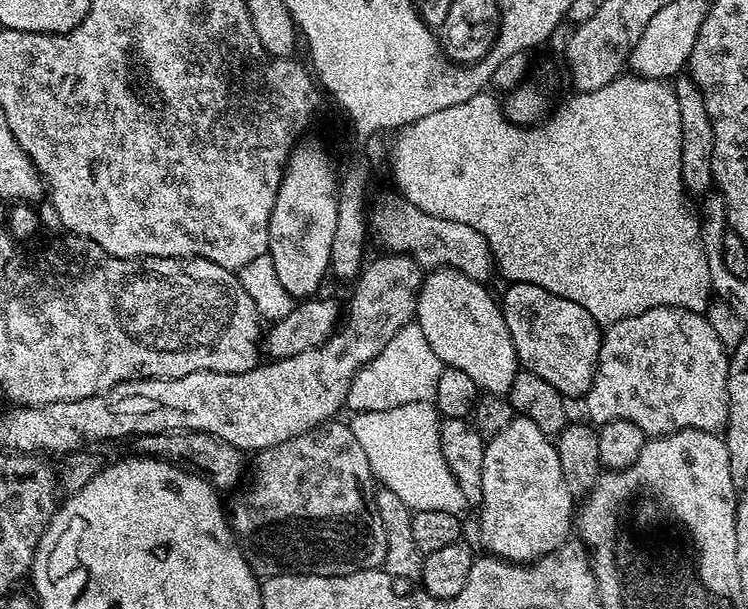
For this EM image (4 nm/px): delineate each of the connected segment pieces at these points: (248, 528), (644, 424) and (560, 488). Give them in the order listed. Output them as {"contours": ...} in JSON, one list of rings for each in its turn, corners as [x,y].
{"contours":[[[[328,422],[310,432],[304,432],[301,436],[295,436],[278,448],[263,449],[255,457],[256,473],[252,476],[252,485],[248,492],[244,492],[236,501],[230,504],[230,527],[232,535],[244,555],[244,561],[252,567],[253,572],[263,574],[268,571],[269,577],[273,576],[357,576],[360,572],[374,572],[385,567],[388,558],[389,533],[384,532],[384,524],[379,520],[377,509],[373,504],[373,489],[368,489],[368,483],[373,483],[374,473],[366,450],[358,446],[358,438],[354,438],[351,427],[347,423],[336,424]]],[[[656,308],[646,310],[634,317],[628,317],[625,320],[618,321],[616,324],[607,325],[600,341],[600,361],[596,364],[596,377],[592,379],[592,388],[586,397],[588,403],[587,419],[593,425],[609,424],[612,420],[625,420],[634,422],[644,432],[645,437],[655,438],[657,436],[667,436],[672,432],[681,432],[684,428],[697,428],[703,432],[719,433],[728,427],[728,411],[731,410],[731,404],[728,401],[728,366],[730,352],[724,349],[724,344],[720,341],[722,338],[720,332],[715,332],[706,316],[698,313],[688,312],[686,309],[678,308]]],[[[513,418],[510,426],[506,426],[506,430],[502,430],[502,434],[498,434],[498,438],[494,438],[485,443],[484,457],[482,458],[482,498],[478,505],[478,511],[480,511],[480,540],[488,547],[485,549],[487,549],[491,555],[501,560],[515,562],[523,566],[528,566],[546,556],[551,556],[553,552],[564,547],[566,541],[569,539],[570,533],[573,531],[574,504],[572,508],[572,500],[574,501],[574,494],[566,486],[566,478],[562,478],[562,462],[558,462],[555,443],[553,443],[549,436],[542,434],[542,430],[538,430],[538,426],[534,426],[534,422],[530,422],[527,418]]]]}

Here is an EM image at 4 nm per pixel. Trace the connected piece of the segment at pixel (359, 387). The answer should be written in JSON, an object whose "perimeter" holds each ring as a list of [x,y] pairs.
{"perimeter":[[[414,322],[406,325],[394,338],[390,338],[390,346],[378,354],[378,358],[370,361],[359,374],[353,378],[352,385],[348,391],[346,408],[352,414],[383,414],[395,408],[408,408],[412,404],[422,404],[433,399],[438,378],[442,371],[440,359],[434,350],[430,350],[430,344],[426,342],[426,336]]]}

